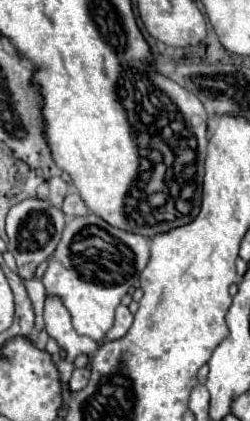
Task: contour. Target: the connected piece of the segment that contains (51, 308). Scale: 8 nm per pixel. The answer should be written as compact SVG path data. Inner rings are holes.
M56 296L46 298L44 320L46 320L48 336L54 338L58 342L58 346L66 352L68 362L74 362L74 358L80 356L80 354L88 356L88 354L92 354L100 348L98 342L76 334L76 330L72 328L70 312L64 308L60 298L56 298Z

